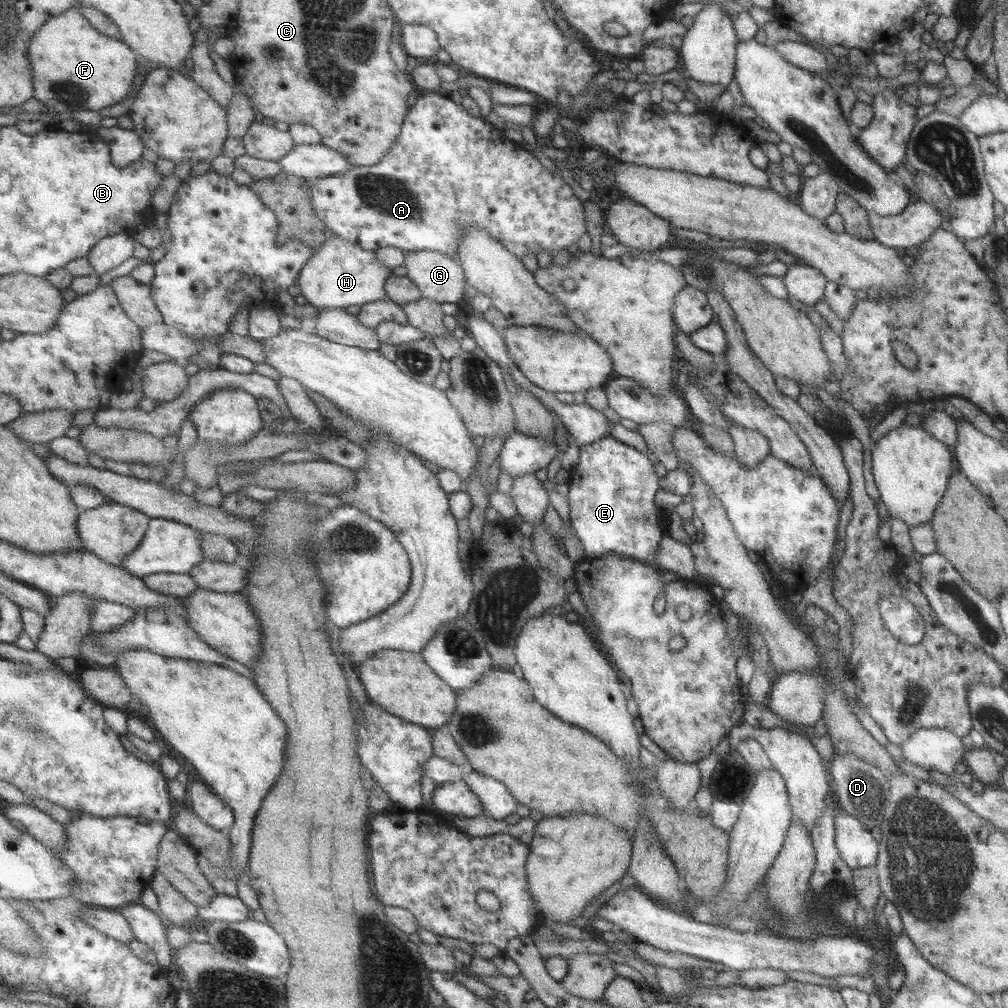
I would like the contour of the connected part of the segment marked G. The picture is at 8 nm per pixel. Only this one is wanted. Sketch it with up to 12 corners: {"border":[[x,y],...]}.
{"border":[[409,251],[406,266],[424,297],[468,298],[459,258]]}

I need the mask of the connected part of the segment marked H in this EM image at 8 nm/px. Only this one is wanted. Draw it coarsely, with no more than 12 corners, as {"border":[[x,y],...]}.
{"border":[[337,235],[298,285],[309,304],[346,309],[390,299],[392,269]]}

